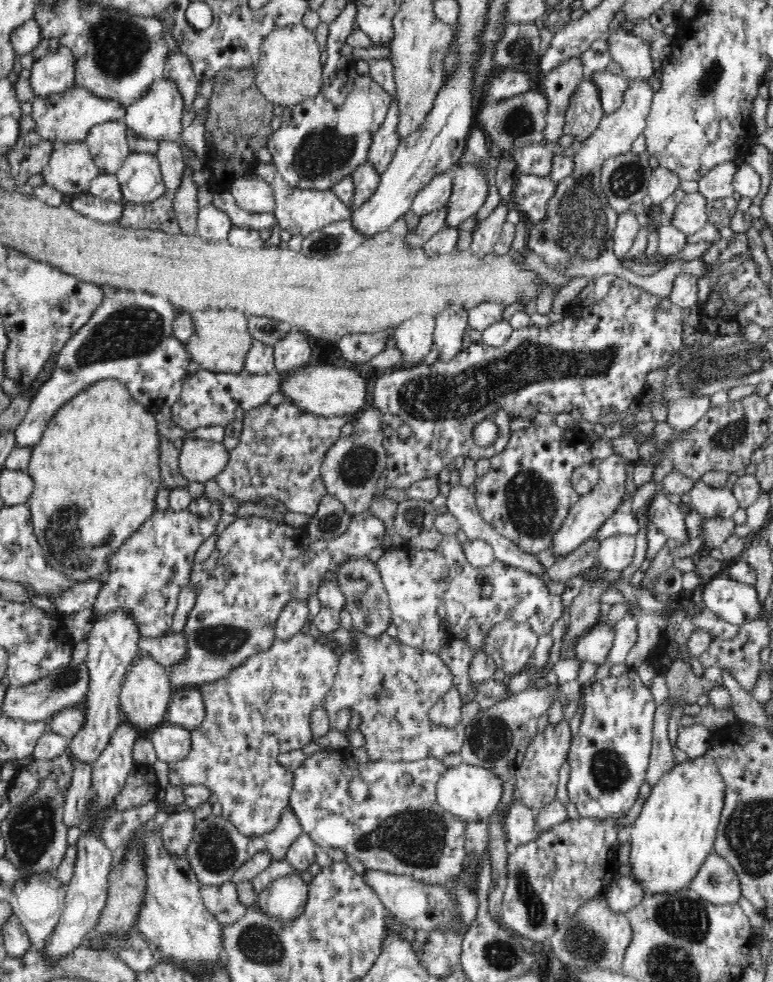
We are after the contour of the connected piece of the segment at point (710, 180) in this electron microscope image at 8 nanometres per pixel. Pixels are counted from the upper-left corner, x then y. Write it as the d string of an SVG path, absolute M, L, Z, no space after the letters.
M724 162L724 164L710 169L698 182L699 193L708 201L732 197L733 176L736 174L737 168L733 162Z

